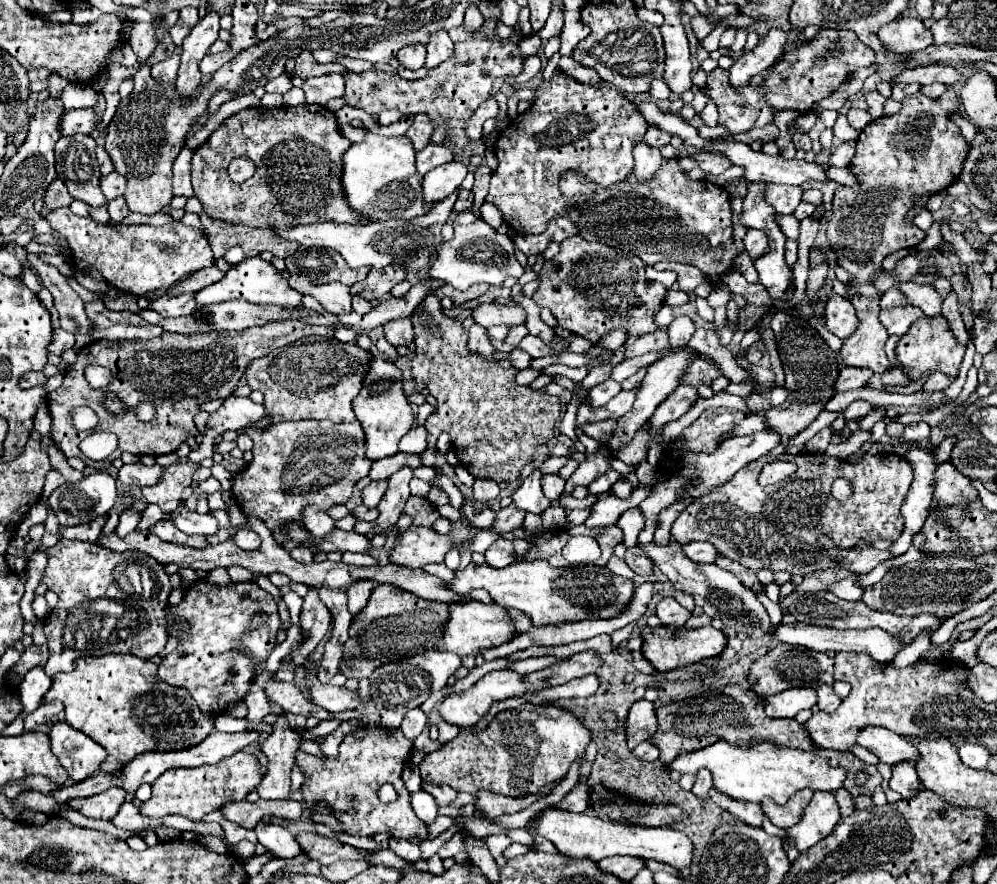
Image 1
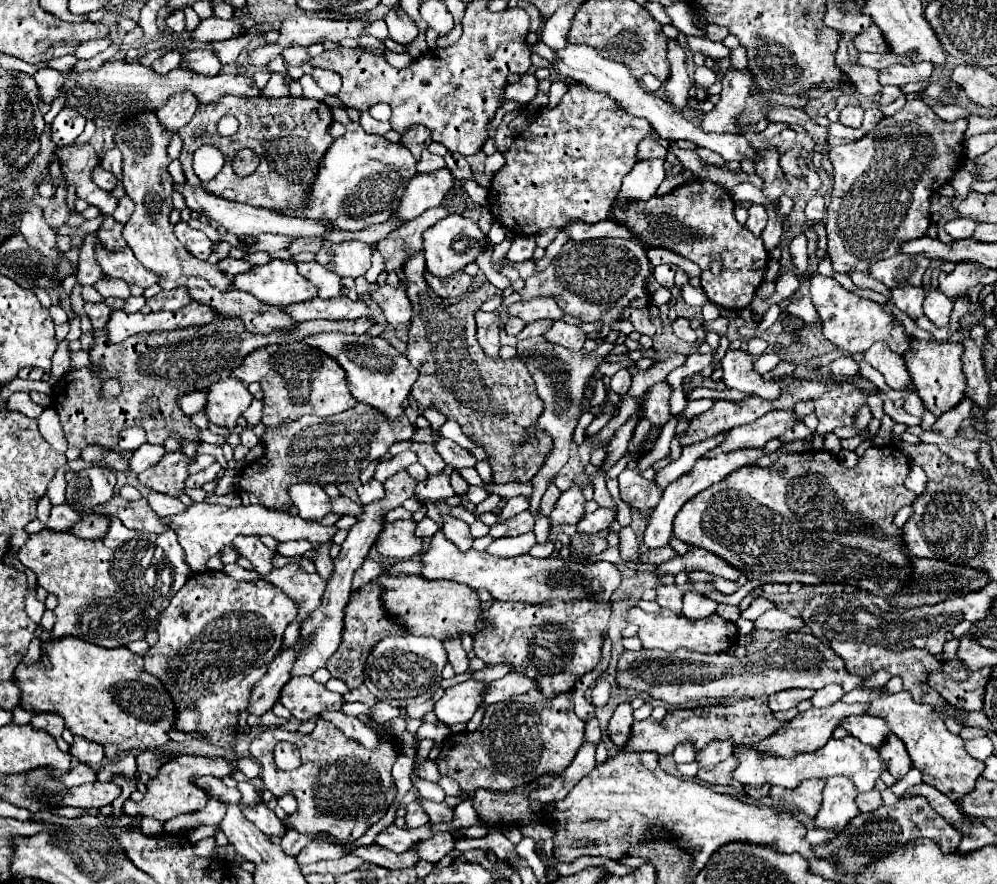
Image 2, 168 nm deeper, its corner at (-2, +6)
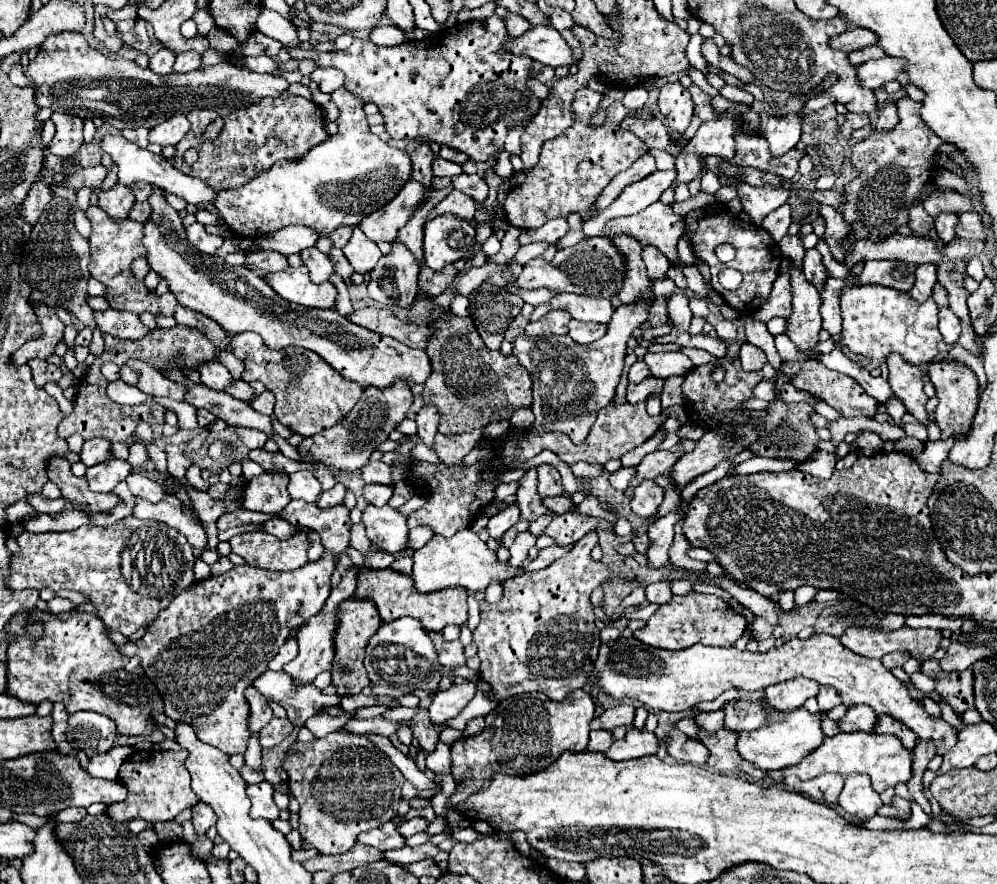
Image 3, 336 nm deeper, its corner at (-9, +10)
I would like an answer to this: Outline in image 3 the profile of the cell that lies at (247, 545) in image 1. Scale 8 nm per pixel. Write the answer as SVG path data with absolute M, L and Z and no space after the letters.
M246 532L246 534L238 534L238 536L230 538L230 546L232 546L234 554L242 556L254 568L262 568L262 570L296 570L296 568L300 568L308 562L306 552L310 548L310 542L308 542L306 534L294 534L288 540L278 540L276 536L270 536L270 534Z

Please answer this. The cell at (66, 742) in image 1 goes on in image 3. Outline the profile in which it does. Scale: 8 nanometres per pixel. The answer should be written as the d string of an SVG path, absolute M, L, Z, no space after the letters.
M74 712L68 718L66 738L72 750L82 750L88 758L108 752L116 740L116 724L112 718L98 712Z

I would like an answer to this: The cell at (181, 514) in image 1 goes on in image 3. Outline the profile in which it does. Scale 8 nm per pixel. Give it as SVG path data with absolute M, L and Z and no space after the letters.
M130 474L126 478L126 482L128 482L128 488L134 496L146 498L150 502L160 502L160 498L166 496L166 494L160 494L160 486L156 486L150 478L144 478L142 474Z

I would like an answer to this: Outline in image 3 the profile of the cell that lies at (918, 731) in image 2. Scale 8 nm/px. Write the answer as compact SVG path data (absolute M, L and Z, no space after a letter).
M816 634L806 640L794 638L782 644L780 648L772 648L766 654L748 652L730 648L712 648L704 644L694 644L688 650L662 650L646 646L636 638L620 636L614 642L606 642L600 646L598 660L594 662L594 670L588 680L598 682L604 694L620 700L632 698L642 702L646 710L664 710L664 712L684 712L692 708L696 702L714 700L728 688L742 688L746 692L764 690L770 684L786 682L792 678L812 678L820 684L828 684L836 688L844 706L868 704L876 714L892 714L892 718L900 718L908 728L916 732L918 738L930 738L936 742L938 754L944 756L956 744L956 728L946 724L944 720L932 720L920 702L914 702L908 696L906 686L892 676L888 668L882 666L880 660L870 660L848 652L840 644L838 638L830 634Z

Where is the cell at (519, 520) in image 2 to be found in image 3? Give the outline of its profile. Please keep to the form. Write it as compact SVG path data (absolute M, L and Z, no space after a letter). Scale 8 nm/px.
M522 520L522 522L518 522L516 526L512 526L512 528L504 534L504 548L510 548L510 546L512 546L512 542L514 542L514 538L516 538L522 530L526 530L526 528L528 528L528 522L524 522L524 520Z

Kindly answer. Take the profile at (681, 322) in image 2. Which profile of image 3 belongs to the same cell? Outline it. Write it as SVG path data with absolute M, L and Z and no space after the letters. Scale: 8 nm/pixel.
M676 292L668 298L668 316L670 316L674 328L688 330L690 320L692 320L692 312L688 308L688 296L686 294Z

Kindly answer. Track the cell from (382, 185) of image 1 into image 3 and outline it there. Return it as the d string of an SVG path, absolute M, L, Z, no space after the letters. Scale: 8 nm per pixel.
M340 86L332 94L332 102L340 110L338 134L314 146L302 158L278 162L242 188L218 192L212 204L234 236L260 238L292 224L304 224L328 236L340 226L358 226L364 214L372 214L372 210L390 202L410 180L408 154L370 134L364 100L354 98L350 90Z

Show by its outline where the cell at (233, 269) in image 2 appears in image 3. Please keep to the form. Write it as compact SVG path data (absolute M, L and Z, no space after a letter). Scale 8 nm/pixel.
M264 250L264 252L256 252L256 254L248 254L246 260L266 272L280 272L288 266L288 260L284 254L274 252L274 250Z

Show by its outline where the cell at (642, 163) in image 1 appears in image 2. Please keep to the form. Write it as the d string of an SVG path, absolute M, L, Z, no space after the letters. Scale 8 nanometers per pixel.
M649 158L649 160L639 160L629 174L623 178L621 192L617 198L621 200L649 200L659 184L665 178L665 168L663 168L663 158Z

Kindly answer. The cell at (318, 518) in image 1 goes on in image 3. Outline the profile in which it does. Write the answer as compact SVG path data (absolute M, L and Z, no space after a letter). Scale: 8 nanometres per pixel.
M300 470L300 472L290 474L288 494L290 498L298 498L304 502L316 502L318 496L322 494L322 486L310 470Z

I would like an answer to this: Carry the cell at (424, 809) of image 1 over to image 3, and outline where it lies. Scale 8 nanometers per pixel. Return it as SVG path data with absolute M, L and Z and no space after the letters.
M416 816L416 818L400 824L400 826L398 826L398 832L400 832L404 838L408 838L408 836L414 836L414 834L418 834L418 832L424 832L426 826L428 826L428 822L426 822L424 818L418 818L418 816Z

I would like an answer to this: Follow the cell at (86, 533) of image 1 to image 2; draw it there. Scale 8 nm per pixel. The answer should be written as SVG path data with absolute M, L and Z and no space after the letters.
M61 504L51 508L51 516L45 526L57 532L63 532L63 530L71 530L79 520L81 520L81 514L77 514L77 510L73 510L69 504Z

